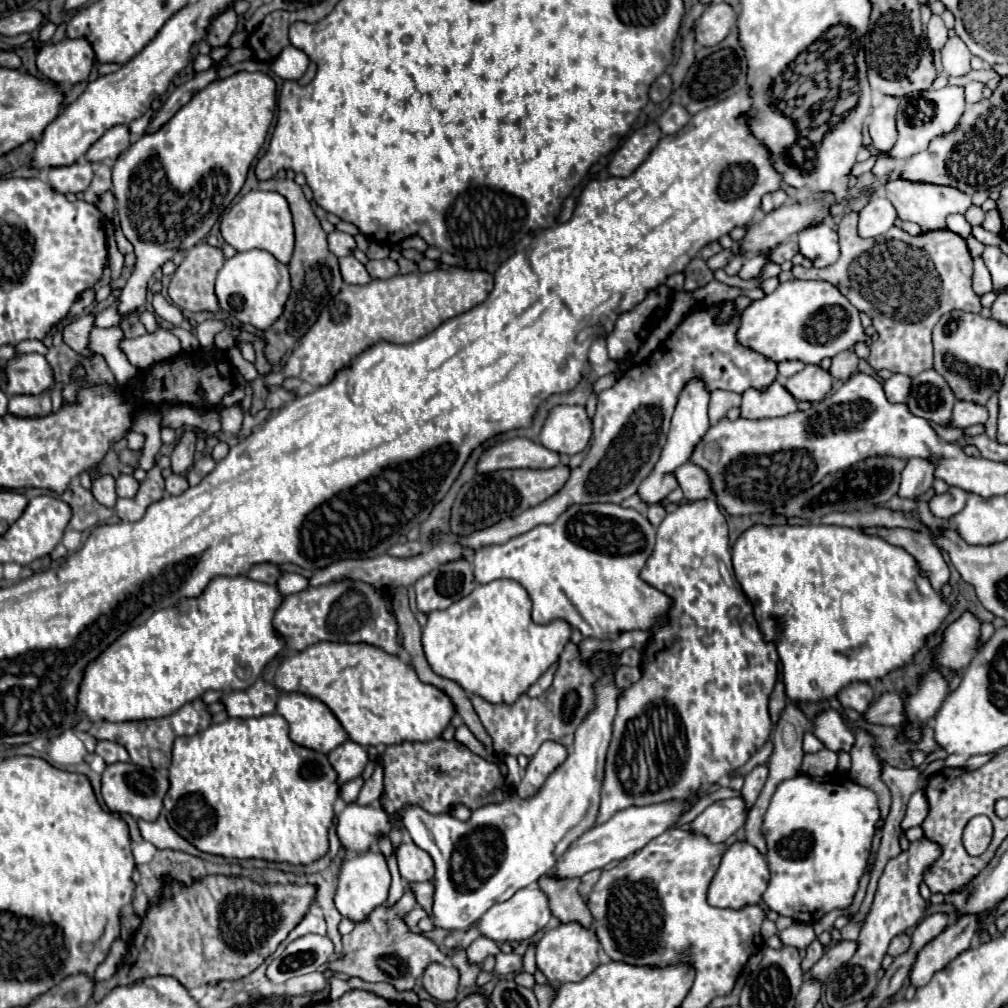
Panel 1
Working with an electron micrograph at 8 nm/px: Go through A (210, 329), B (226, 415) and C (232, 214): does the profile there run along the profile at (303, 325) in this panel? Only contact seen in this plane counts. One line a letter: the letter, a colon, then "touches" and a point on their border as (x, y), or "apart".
A: apart
B: apart
C: touches (290, 213)

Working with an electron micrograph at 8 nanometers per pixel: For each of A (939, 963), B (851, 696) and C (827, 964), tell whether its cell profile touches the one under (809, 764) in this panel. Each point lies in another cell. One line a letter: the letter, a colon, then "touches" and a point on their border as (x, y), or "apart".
A: apart
B: apart
C: apart

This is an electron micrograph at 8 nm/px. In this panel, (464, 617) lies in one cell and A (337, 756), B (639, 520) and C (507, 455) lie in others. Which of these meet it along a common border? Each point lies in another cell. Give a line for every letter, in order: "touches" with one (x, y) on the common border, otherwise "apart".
A: apart
B: touches (531, 601)
C: apart

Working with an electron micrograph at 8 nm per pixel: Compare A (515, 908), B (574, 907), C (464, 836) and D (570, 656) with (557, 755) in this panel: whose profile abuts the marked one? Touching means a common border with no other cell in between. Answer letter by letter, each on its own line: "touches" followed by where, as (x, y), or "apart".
A: apart
B: apart
C: touches (543, 783)
D: touches (549, 740)

